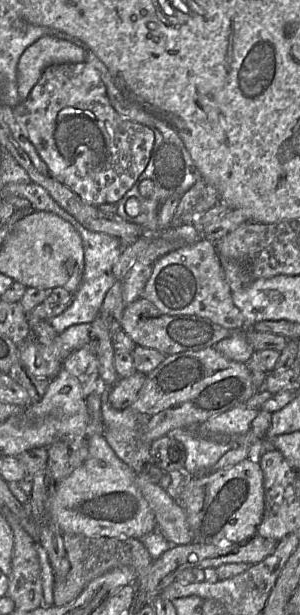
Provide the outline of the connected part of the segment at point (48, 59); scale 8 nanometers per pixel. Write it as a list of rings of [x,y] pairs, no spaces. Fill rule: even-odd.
[[[45,35],[30,45],[17,65],[17,87],[20,101],[27,99],[43,71],[56,64],[84,62],[87,50],[71,40]]]

